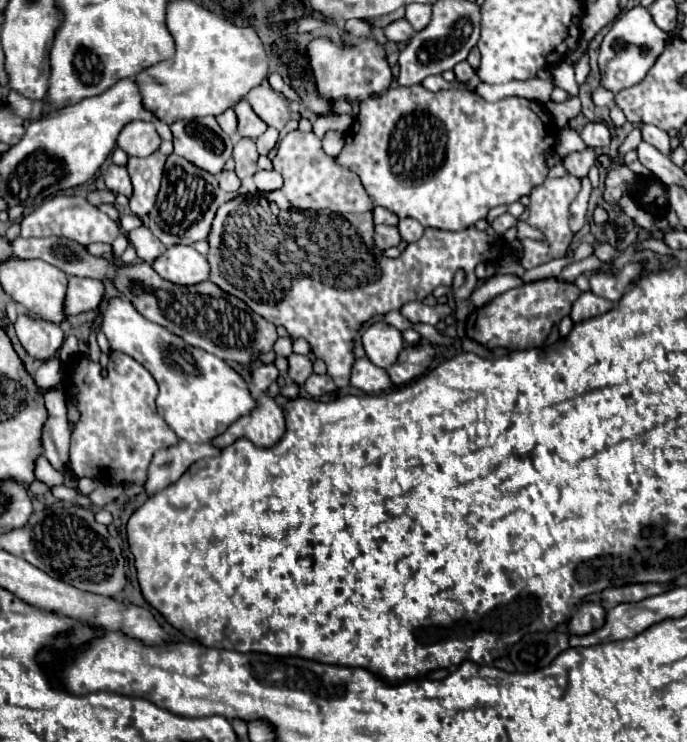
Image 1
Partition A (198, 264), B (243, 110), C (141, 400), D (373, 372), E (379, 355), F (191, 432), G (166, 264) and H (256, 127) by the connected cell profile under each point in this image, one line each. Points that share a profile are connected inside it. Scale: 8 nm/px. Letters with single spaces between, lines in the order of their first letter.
A G
B H
C
D
E
F

